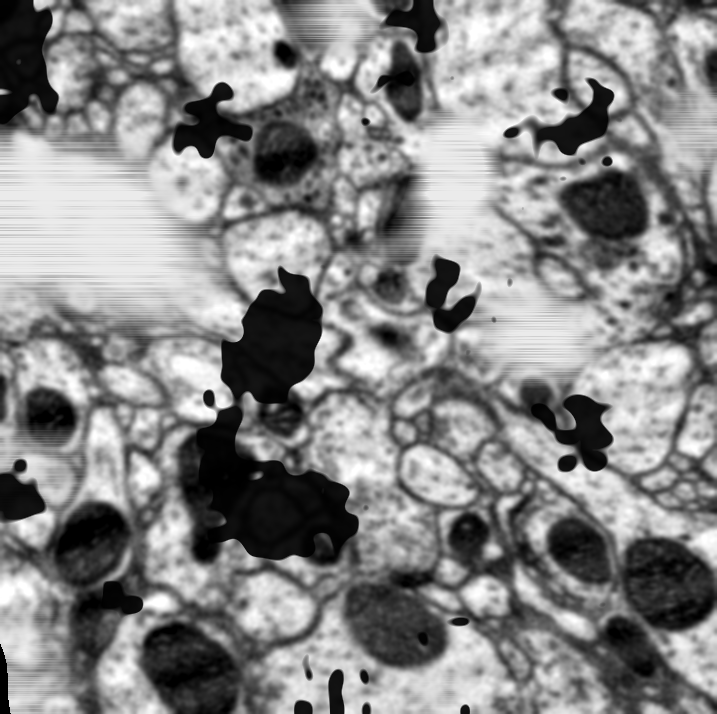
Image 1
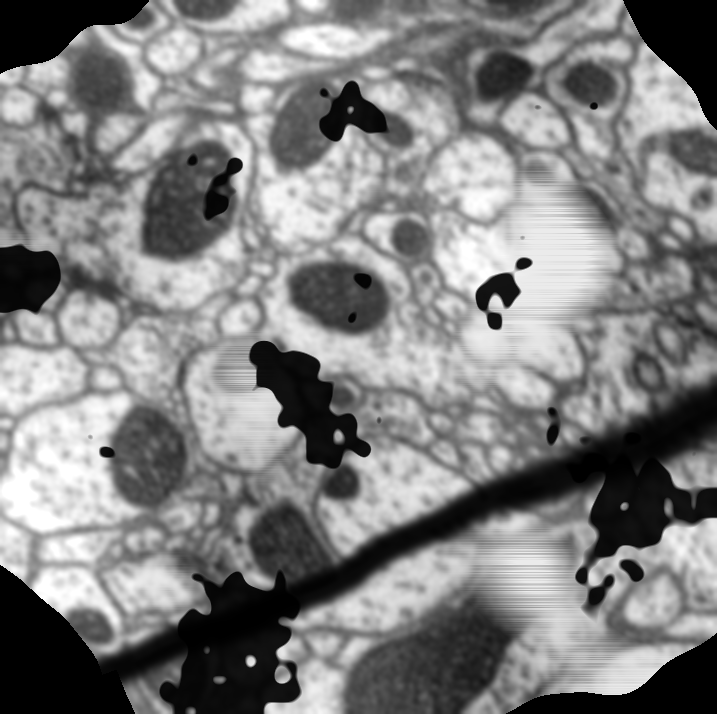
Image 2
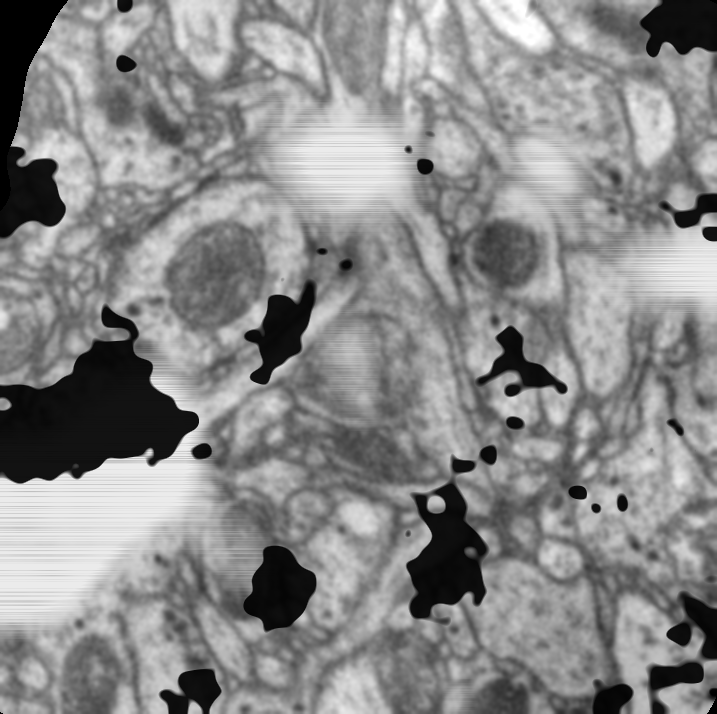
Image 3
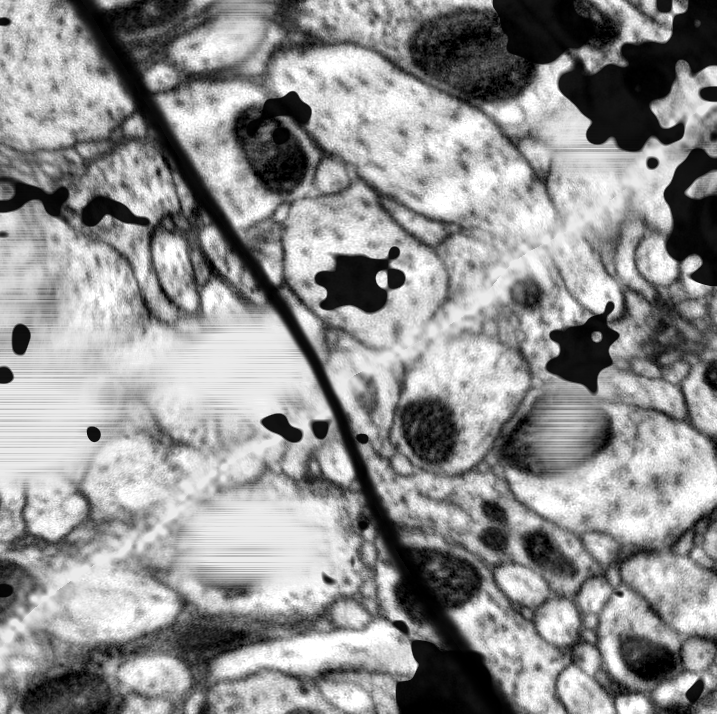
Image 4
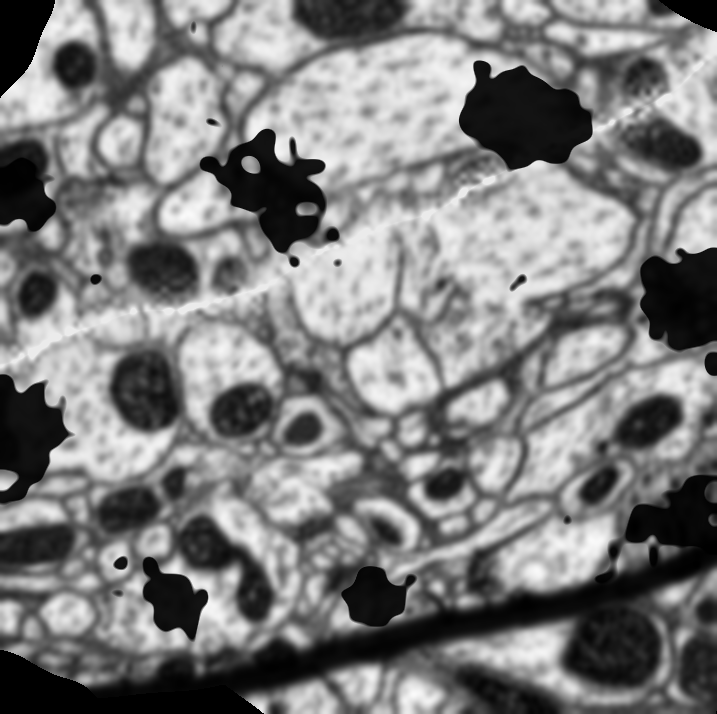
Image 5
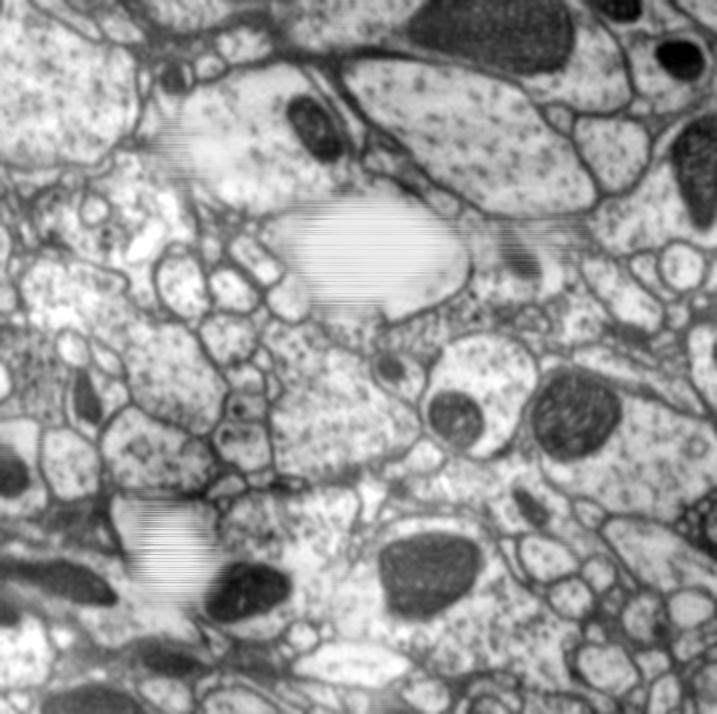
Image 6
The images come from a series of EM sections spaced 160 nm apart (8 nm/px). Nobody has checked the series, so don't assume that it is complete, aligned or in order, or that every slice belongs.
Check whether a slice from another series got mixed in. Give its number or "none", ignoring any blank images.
3

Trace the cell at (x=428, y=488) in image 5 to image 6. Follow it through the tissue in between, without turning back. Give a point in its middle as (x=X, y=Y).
(x=244, y=377)

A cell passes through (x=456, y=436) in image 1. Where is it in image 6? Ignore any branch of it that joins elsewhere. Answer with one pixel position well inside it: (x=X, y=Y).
(x=228, y=339)

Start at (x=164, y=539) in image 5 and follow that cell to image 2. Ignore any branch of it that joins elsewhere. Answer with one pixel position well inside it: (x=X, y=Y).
(x=84, y=320)

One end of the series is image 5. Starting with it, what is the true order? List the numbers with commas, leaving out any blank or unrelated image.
5, 4, 6, 2, 1

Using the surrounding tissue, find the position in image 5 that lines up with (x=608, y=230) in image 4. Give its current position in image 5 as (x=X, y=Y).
(x=161, y=143)

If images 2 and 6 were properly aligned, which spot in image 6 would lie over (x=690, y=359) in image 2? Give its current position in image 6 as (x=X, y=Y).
(x=74, y=223)

